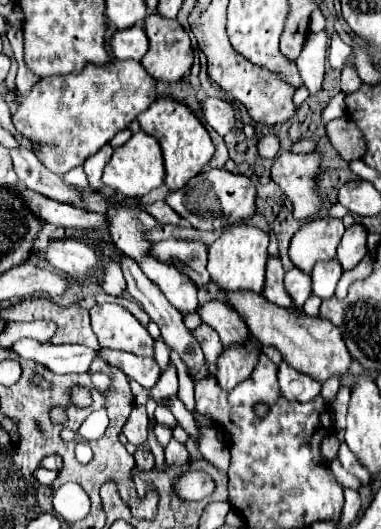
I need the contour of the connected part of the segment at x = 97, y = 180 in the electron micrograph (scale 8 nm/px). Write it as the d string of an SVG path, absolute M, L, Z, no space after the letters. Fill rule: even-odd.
M105 144L97 154L89 156L83 164L85 172L87 172L87 178L89 178L89 184L91 184L91 190L101 190L101 192L111 192L105 188L105 184L101 182L101 172L105 168L105 164L111 160L111 152L113 148L109 144Z

